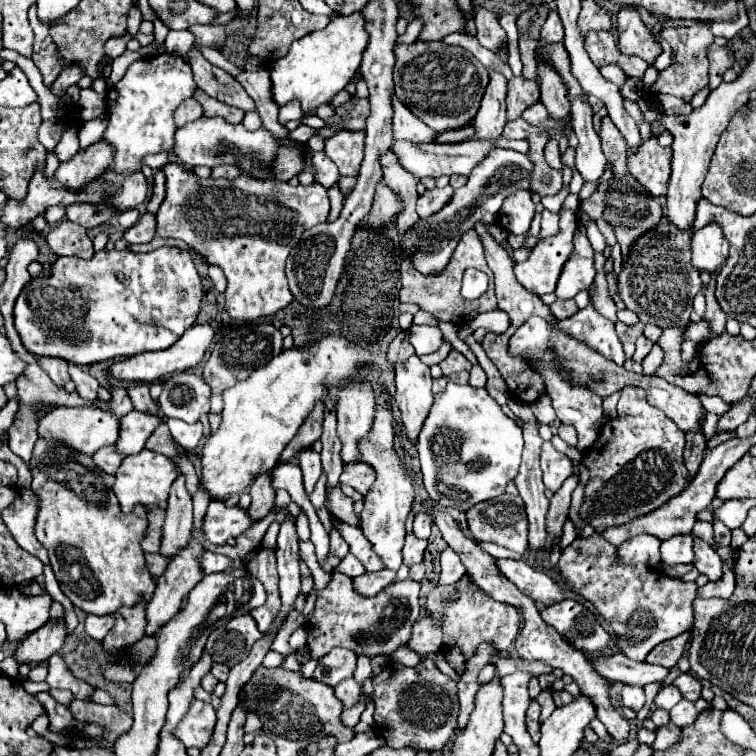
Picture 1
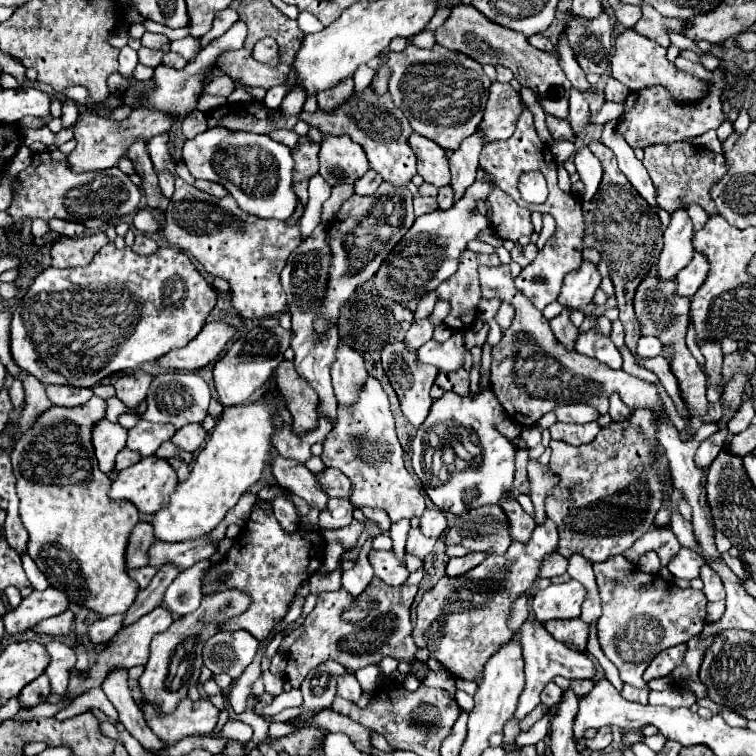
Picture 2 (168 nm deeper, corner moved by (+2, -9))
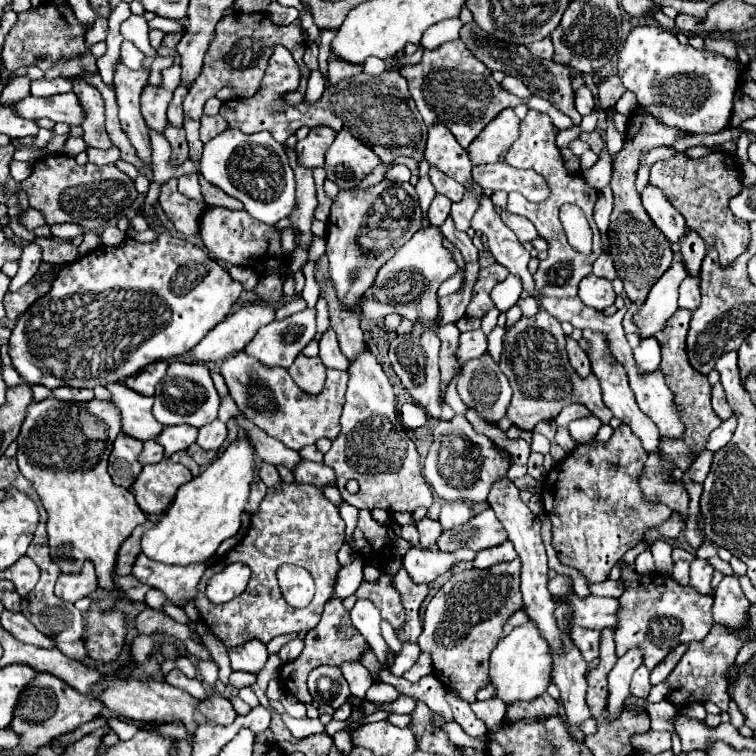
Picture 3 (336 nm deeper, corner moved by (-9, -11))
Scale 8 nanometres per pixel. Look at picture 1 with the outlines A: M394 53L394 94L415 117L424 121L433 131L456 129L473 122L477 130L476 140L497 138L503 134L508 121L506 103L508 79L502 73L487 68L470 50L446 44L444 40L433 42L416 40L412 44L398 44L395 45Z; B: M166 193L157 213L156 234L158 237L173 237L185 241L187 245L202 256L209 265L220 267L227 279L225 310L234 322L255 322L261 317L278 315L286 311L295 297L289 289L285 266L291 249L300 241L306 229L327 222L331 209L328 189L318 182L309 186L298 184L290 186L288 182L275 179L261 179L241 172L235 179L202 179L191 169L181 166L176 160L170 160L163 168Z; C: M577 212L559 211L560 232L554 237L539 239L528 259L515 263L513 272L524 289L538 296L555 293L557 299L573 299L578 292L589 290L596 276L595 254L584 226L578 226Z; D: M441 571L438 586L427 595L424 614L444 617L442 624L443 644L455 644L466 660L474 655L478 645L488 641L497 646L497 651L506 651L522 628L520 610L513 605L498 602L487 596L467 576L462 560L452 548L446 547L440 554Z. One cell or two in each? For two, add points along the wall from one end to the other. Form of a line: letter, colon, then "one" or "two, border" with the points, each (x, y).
A: two, border (487, 68), (487, 85), (473, 121)
B: one
C: two, border (577, 225), (573, 232), (572, 249), (561, 266), (554, 292)
D: two, border (466, 575), (454, 583), (440, 584), (438, 586)

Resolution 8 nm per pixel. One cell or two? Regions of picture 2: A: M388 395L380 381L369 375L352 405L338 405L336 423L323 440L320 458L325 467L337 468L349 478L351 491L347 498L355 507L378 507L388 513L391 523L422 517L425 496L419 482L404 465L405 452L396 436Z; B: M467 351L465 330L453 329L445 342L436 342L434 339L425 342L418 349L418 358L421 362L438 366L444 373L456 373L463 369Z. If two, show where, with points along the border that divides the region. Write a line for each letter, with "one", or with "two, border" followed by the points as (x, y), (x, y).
A: one
B: one

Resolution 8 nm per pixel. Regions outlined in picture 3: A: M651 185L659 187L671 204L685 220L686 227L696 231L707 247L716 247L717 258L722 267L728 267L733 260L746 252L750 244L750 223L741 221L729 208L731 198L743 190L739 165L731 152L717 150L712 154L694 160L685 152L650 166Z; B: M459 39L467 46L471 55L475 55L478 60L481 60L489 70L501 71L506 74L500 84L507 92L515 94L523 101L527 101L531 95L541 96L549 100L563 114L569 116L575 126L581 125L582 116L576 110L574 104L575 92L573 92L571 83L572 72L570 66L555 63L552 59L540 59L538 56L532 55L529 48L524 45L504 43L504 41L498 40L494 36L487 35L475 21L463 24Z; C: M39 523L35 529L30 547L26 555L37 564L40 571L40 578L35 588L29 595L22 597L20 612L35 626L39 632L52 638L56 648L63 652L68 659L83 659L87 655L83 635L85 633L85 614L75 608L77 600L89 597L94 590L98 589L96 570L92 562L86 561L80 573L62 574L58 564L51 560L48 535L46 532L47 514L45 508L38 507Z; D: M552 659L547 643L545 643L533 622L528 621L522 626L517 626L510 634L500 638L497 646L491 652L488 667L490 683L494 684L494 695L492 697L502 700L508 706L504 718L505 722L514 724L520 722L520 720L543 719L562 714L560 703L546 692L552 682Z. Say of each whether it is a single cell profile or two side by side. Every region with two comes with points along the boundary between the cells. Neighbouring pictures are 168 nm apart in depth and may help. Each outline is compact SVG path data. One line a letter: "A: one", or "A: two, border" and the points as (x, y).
A: one
B: two, border (506, 75), (517, 78), (532, 94)
C: two, border (61, 573), (55, 580), (53, 592), (59, 598), (72, 604)
D: two, border (545, 692), (537, 695), (530, 701), (516, 701), (507, 705)

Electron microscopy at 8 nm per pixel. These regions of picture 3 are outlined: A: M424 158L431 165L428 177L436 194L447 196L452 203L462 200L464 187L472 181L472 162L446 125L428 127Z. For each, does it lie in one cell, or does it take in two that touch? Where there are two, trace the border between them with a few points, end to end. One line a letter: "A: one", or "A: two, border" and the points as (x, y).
A: two, border (431, 165), (434, 164), (441, 171), (444, 171), (464, 186)

